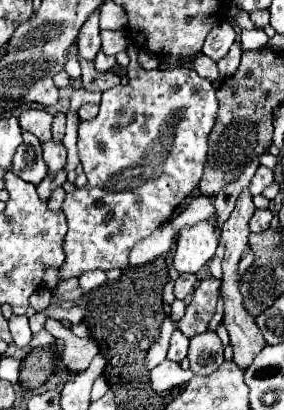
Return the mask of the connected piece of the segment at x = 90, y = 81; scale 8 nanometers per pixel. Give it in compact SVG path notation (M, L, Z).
M75 46L73 52L75 52L75 56L77 56L79 64L81 64L81 70L83 70L83 74L81 74L81 86L85 90L99 90L99 92L103 92L103 90L109 90L109 88L113 88L113 86L119 84L119 76L117 74L113 74L113 72L97 72L95 64L89 62L89 60L81 60L81 56L79 56L77 50L79 48Z

